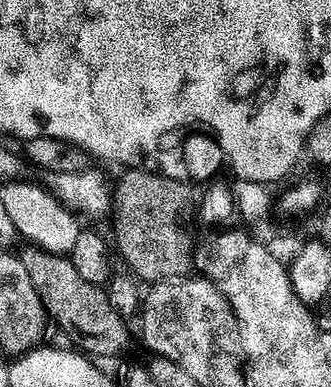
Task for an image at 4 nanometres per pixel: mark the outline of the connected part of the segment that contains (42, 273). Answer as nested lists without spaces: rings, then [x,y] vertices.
[[[30,248],[24,254],[26,267],[30,269],[30,279],[46,309],[49,321],[54,322],[59,331],[73,337],[73,345],[81,353],[91,356],[121,355],[126,346],[126,326],[123,315],[115,310],[103,287],[88,284],[80,272],[71,264],[69,257],[49,255],[37,248]]]

